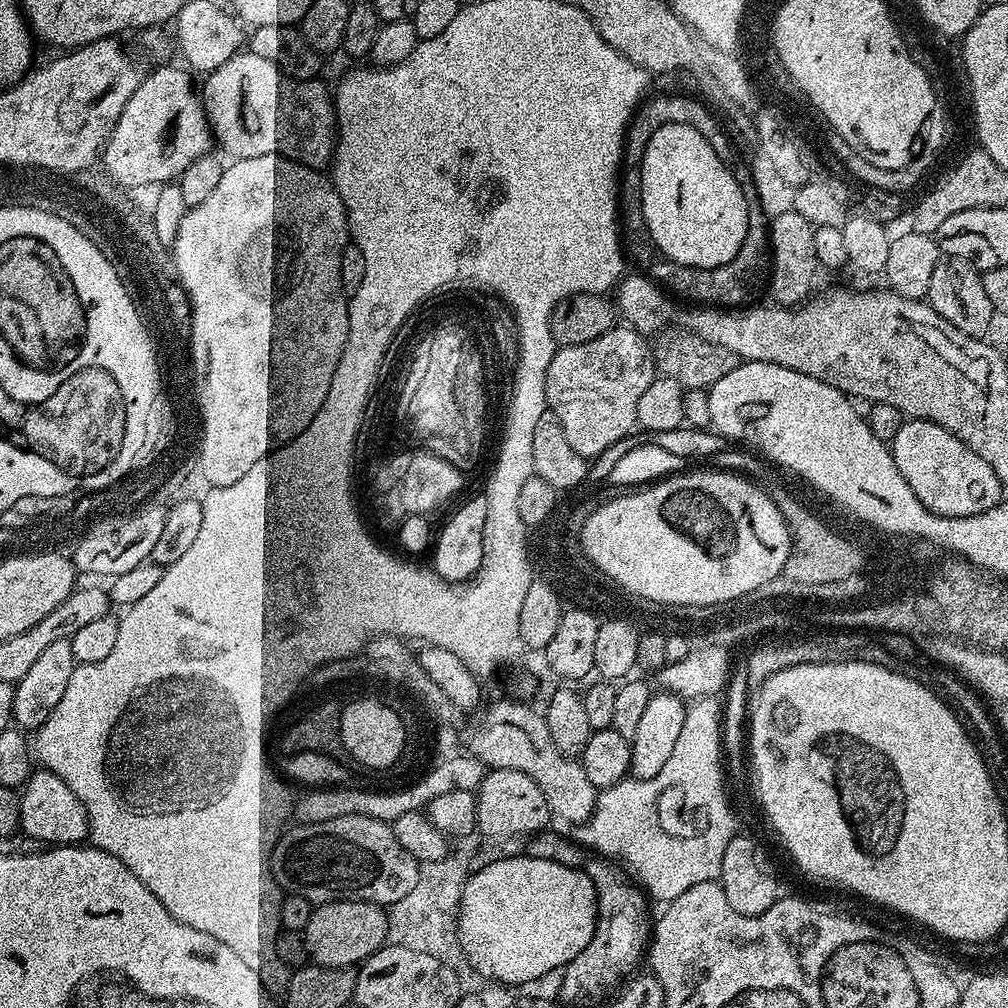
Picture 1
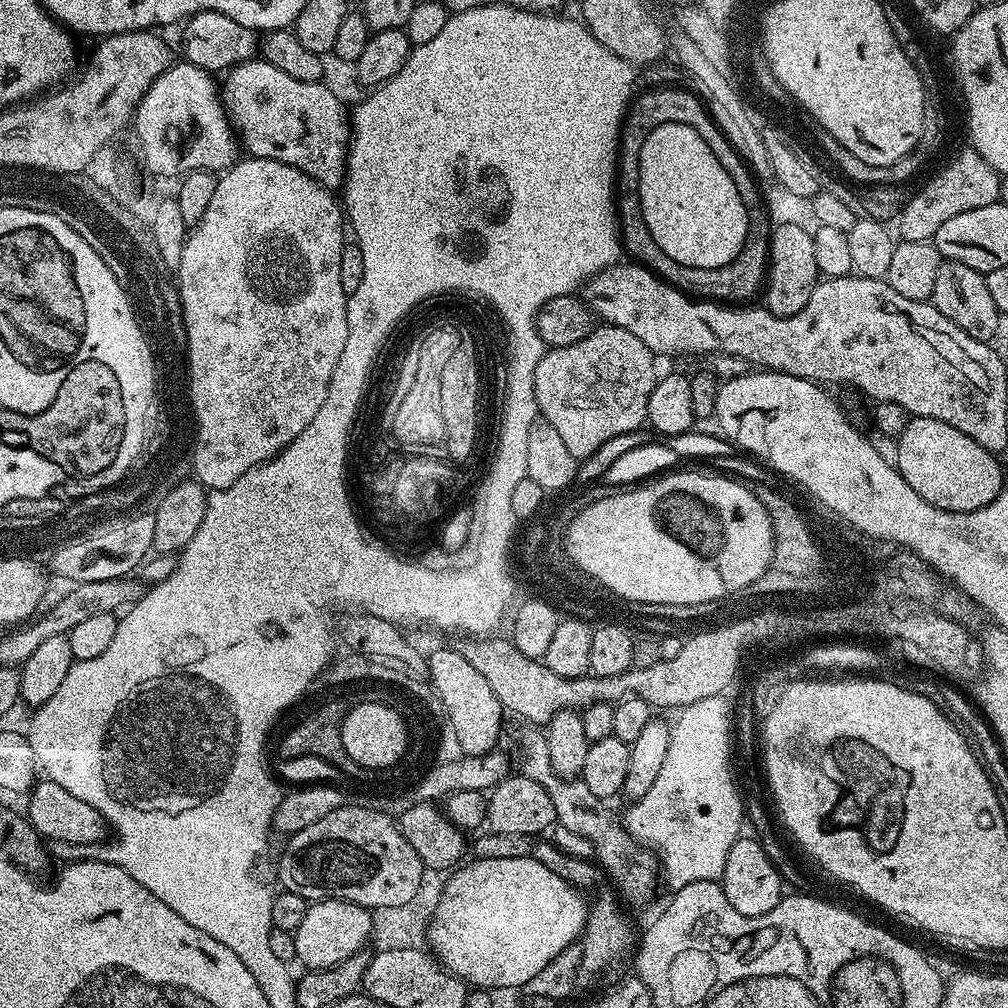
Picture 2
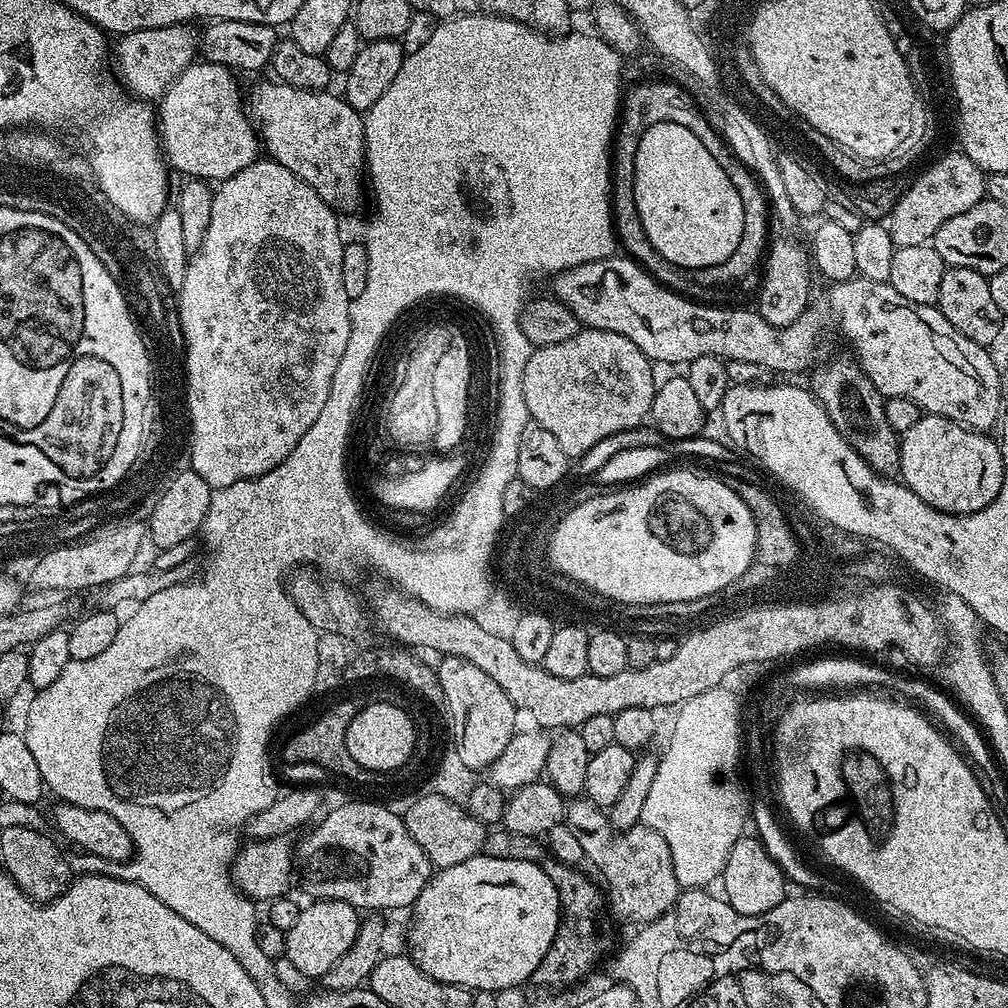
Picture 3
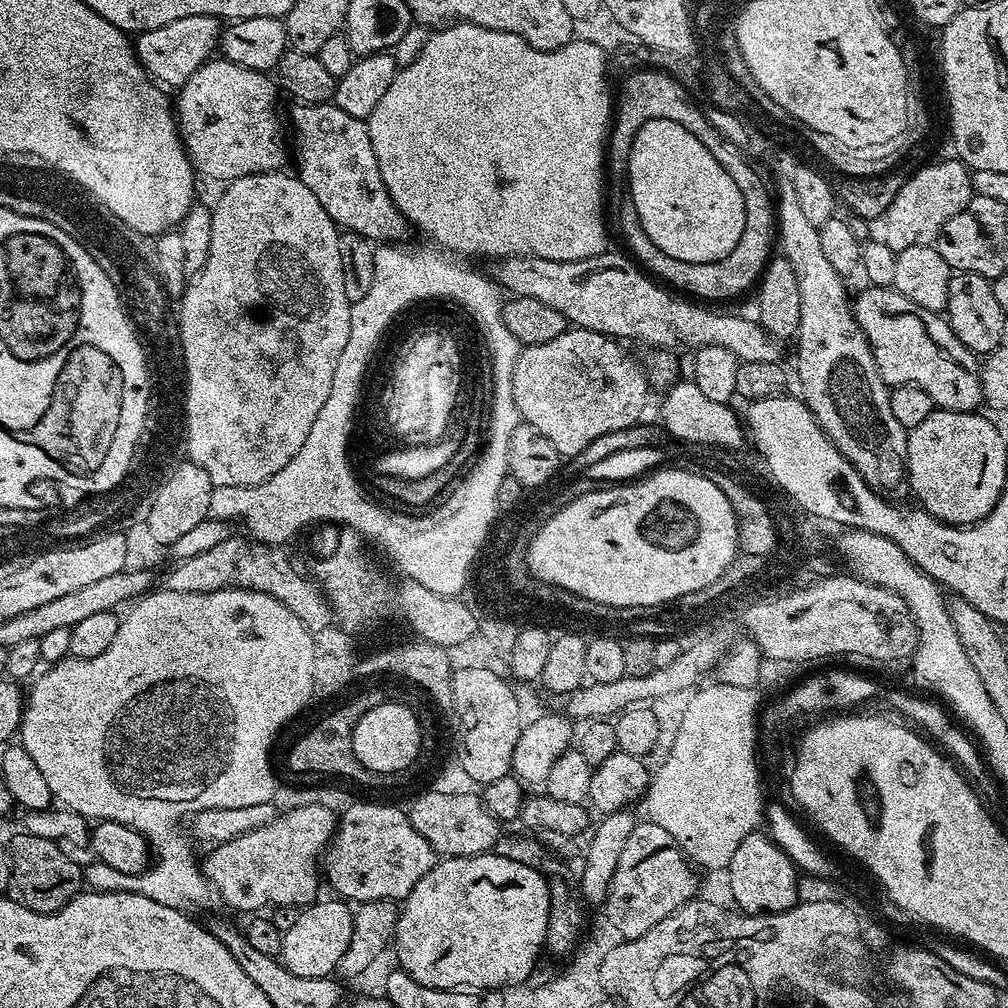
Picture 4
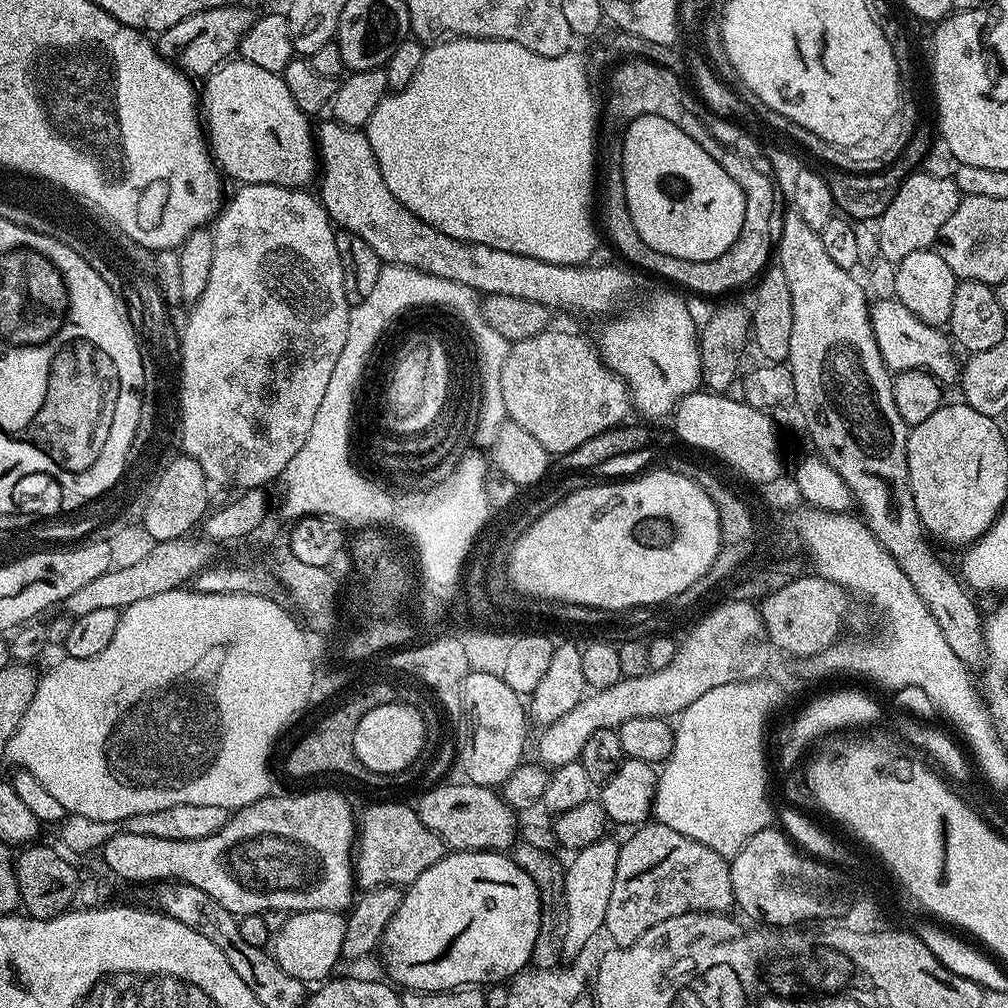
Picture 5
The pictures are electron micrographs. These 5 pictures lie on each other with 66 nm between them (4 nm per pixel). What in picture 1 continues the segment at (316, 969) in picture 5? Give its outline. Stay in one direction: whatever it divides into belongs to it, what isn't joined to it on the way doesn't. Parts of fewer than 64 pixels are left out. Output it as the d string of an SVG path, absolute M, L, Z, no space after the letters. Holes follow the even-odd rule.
M329 900L313 907L310 922L303 933L304 944L308 947L309 957L321 968L352 968L359 966L384 947L388 939L388 912L381 905L365 900Z

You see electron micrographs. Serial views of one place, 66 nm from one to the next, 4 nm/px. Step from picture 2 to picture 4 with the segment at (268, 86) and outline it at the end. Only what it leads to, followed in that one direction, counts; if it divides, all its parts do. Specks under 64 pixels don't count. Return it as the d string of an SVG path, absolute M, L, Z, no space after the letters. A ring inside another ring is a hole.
M335 102L296 104L293 109L290 140L294 145L294 160L296 156L295 171L301 182L314 193L314 198L318 198L322 210L330 214L336 227L357 232L373 242L404 242L402 240L410 233L410 225L408 219L398 210L394 198L390 198L386 182L382 182L382 170L378 170L378 158L374 158L374 142L370 142L367 120L353 118L346 114L346 110L338 110Z

